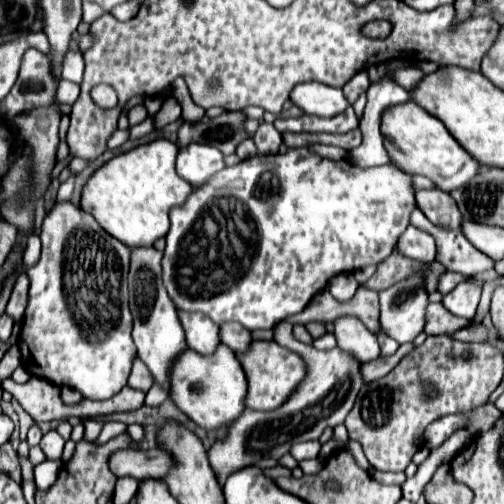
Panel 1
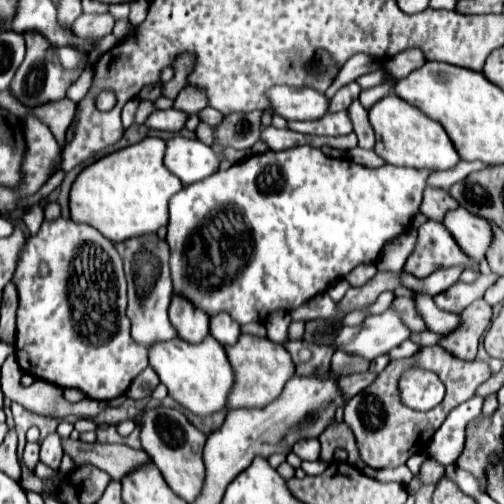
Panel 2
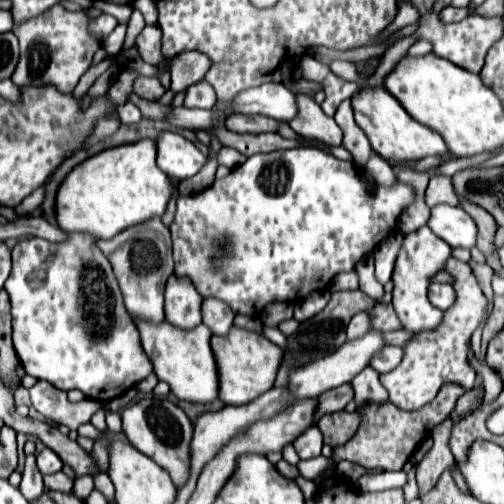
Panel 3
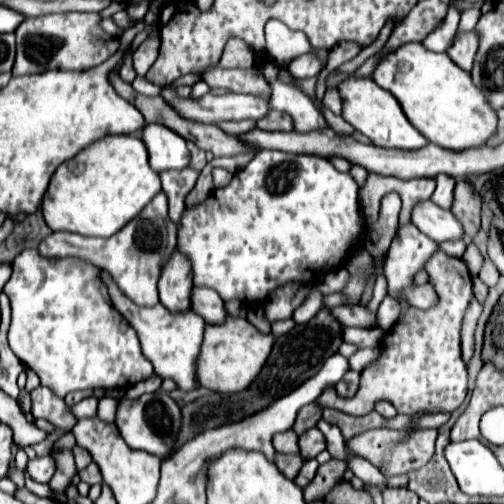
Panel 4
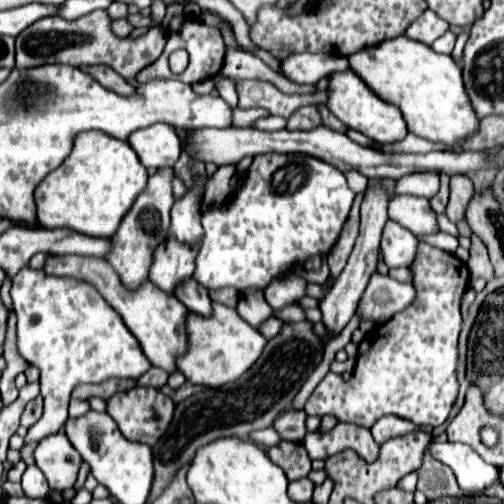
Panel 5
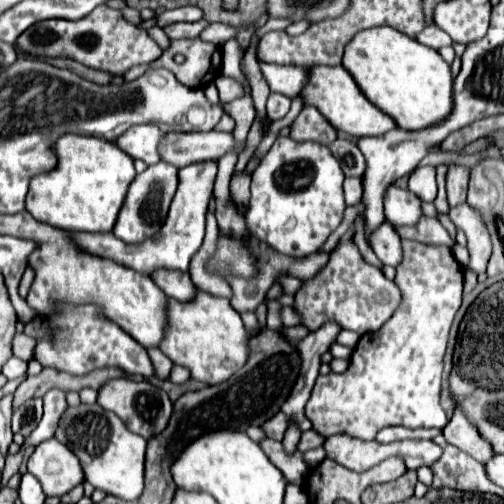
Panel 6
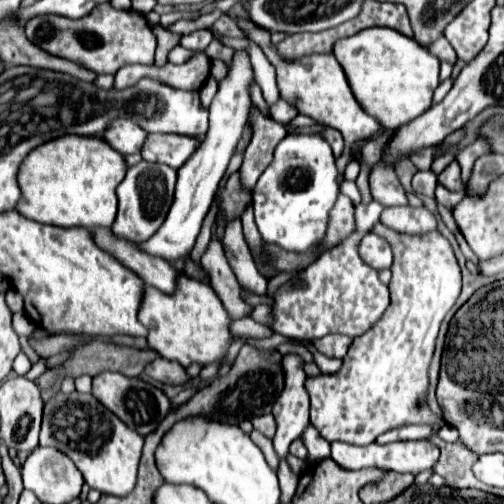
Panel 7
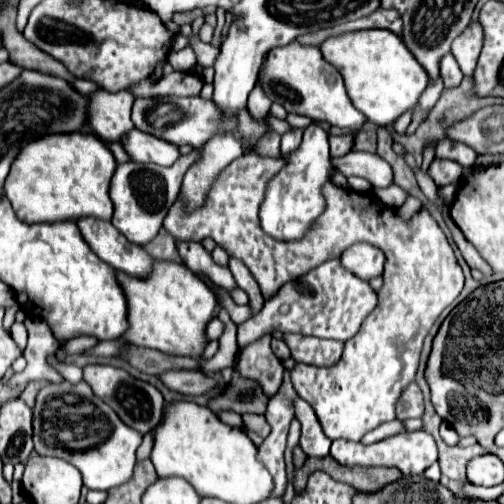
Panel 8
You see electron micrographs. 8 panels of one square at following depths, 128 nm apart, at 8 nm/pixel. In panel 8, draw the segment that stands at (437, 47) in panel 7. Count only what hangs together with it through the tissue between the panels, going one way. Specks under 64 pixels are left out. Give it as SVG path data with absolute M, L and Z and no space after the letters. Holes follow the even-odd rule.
M452 54L444 56L442 58L442 64L440 64L440 74L442 74L442 80L444 80L444 88L456 88L460 82L462 82L462 72L454 60Z

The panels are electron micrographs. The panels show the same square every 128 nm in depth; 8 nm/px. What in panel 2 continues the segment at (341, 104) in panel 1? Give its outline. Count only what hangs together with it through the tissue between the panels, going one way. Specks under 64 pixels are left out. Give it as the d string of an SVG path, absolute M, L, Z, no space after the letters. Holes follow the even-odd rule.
M276 86L268 88L268 108L282 116L286 122L292 120L318 120L328 112L328 98L312 88L290 88Z

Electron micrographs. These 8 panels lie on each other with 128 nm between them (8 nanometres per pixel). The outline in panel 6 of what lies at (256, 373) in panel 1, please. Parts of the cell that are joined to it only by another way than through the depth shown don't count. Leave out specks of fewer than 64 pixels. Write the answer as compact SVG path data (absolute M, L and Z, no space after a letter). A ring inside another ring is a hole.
M200 290L200 296L192 304L180 304L168 298L168 328L164 330L164 340L160 350L180 366L192 372L194 380L208 386L228 380L236 370L240 370L248 358L250 334L244 328L240 314L232 308L228 298L218 298Z

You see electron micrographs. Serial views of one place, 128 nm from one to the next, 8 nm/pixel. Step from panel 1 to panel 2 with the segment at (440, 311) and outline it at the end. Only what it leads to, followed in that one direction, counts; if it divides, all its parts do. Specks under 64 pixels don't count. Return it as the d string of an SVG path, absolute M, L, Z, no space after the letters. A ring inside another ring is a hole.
M396 288L390 308L396 308L396 312L400 312L400 318L404 320L404 324L408 324L410 332L422 332L422 330L426 330L426 326L424 326L422 318L418 316L410 294L412 294L412 290L408 290L408 288Z

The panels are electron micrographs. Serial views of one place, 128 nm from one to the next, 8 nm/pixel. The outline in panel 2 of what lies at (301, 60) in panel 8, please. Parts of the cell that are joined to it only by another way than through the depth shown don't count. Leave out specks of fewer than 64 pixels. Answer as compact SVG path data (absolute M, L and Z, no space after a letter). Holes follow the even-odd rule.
M388 94L378 100L368 110L368 120L376 132L376 148L374 152L392 166L408 166L408 168L430 168L430 170L450 170L458 164L460 156L450 142L444 128L424 116L420 110L412 108L408 102L398 98L396 94Z

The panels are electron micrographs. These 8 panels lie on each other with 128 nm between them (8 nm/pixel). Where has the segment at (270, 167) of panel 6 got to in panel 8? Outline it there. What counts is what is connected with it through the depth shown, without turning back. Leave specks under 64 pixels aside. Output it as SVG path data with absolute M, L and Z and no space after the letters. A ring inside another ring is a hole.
M310 124L304 130L304 140L296 152L288 156L288 164L276 174L266 190L264 204L260 208L260 222L266 234L278 240L298 240L306 234L312 220L316 220L324 212L322 186L328 182L330 174L330 150L328 150L328 134L322 126Z

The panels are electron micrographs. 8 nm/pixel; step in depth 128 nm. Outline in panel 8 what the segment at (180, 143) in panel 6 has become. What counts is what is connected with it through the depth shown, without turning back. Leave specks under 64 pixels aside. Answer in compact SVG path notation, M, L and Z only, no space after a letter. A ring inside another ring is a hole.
M132 128L132 132L128 132L128 136L124 136L124 140L120 140L120 144L126 150L126 154L130 156L130 160L140 162L140 164L152 162L158 166L170 166L180 156L180 152L174 144L164 142L152 134L140 132L138 128Z

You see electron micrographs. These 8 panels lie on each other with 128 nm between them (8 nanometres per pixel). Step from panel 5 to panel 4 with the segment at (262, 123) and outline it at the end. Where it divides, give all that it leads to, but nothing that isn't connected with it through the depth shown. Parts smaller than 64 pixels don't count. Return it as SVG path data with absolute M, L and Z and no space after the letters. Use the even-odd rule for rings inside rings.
M244 120L244 122L222 122L222 124L218 124L224 132L228 132L230 136L240 136L240 134L244 134L244 132L248 132L248 130L252 130L254 126L256 126L256 122L254 120Z

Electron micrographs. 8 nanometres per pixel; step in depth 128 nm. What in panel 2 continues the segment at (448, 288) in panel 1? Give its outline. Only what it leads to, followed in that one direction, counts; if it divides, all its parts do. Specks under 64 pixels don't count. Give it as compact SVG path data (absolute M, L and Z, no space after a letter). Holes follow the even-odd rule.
M456 266L448 268L448 270L438 269L434 271L432 276L428 276L426 280L416 280L414 276L408 276L408 274L402 274L400 276L400 284L404 286L404 288L410 288L410 290L414 290L414 292L426 292L426 294L440 294L442 290L446 290L446 288L450 288L458 278L454 278L454 270L458 270L458 272L462 272L464 268L462 266Z

